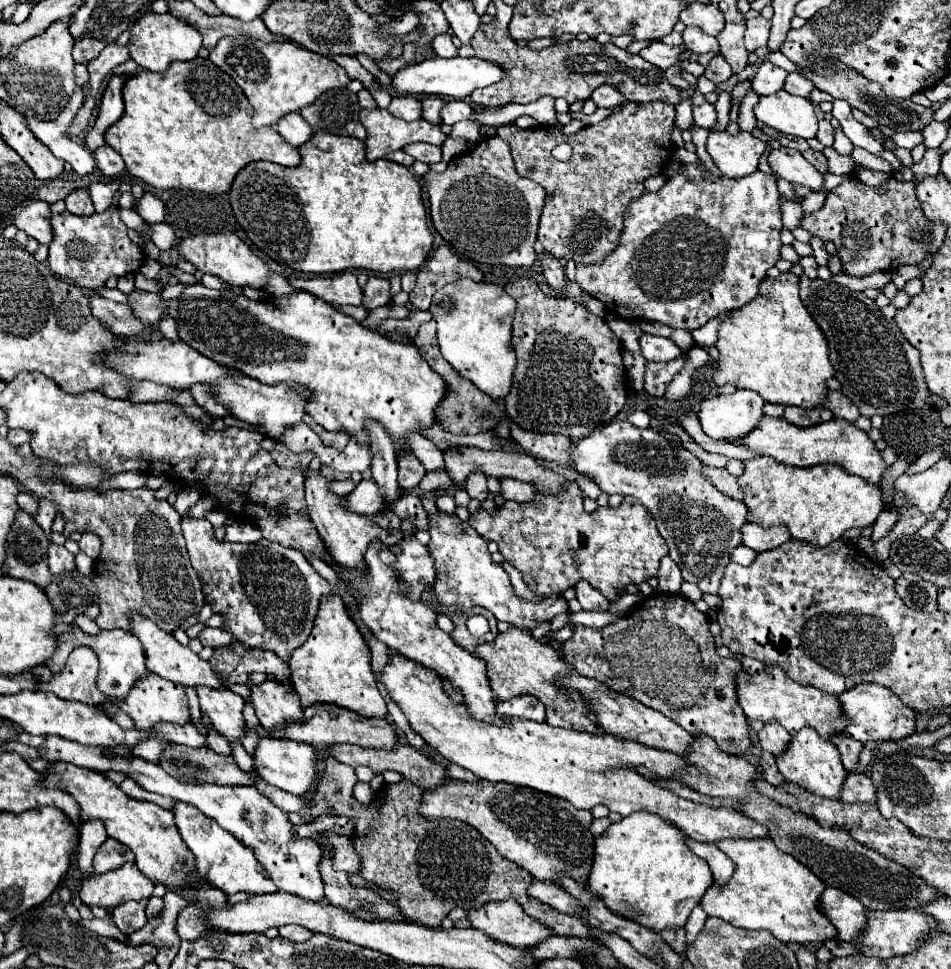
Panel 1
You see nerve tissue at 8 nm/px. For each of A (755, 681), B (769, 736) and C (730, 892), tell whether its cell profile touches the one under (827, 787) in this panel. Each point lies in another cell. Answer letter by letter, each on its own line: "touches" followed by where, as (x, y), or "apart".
A: touches (813, 729)
B: touches (786, 749)
C: apart

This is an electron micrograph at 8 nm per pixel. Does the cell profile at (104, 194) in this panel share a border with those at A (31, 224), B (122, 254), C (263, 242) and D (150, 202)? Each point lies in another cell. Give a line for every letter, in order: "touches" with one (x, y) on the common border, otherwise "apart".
A: apart
B: touches (102, 211)
C: apart
D: apart

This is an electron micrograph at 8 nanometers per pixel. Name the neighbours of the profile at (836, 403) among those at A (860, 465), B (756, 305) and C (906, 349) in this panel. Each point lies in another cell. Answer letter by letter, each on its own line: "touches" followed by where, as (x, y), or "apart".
A: touches (844, 419)
B: touches (824, 397)
C: touches (850, 401)

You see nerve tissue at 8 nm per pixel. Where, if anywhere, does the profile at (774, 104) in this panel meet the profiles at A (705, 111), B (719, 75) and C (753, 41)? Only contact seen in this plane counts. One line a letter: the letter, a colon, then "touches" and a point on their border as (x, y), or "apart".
A: apart
B: apart
C: apart

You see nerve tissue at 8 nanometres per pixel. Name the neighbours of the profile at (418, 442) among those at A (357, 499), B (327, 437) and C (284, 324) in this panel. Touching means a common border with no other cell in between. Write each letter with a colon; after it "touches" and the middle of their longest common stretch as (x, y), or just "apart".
A: apart
B: apart
C: touches (406, 436)

